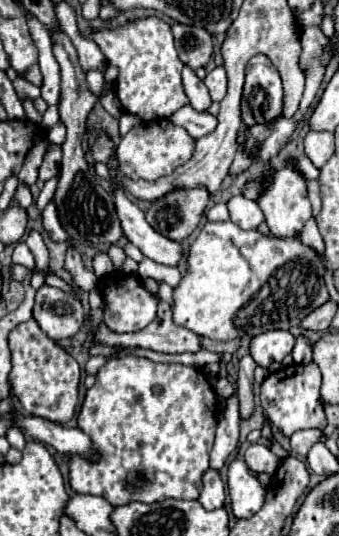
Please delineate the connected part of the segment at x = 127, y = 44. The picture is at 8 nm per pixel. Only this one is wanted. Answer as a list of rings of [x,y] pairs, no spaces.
[[[147,18],[117,30],[101,30],[91,38],[97,42],[107,62],[119,68],[115,90],[125,112],[139,116],[143,122],[151,122],[169,118],[169,114],[175,114],[181,106],[189,104],[181,82],[183,62],[177,56],[169,24],[159,18]]]

